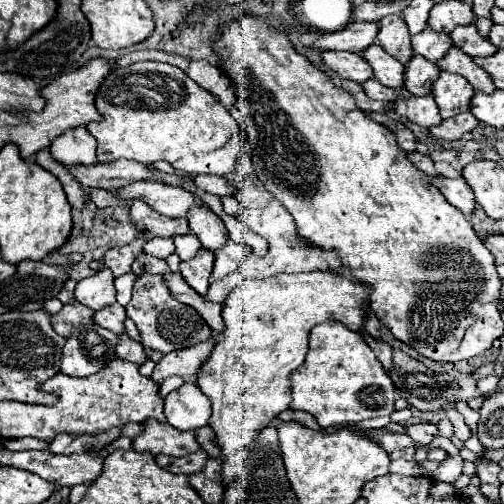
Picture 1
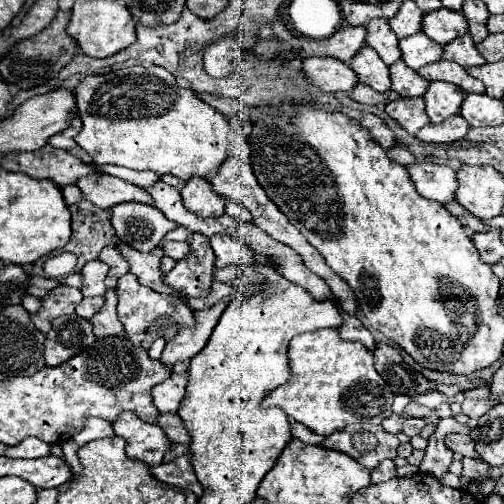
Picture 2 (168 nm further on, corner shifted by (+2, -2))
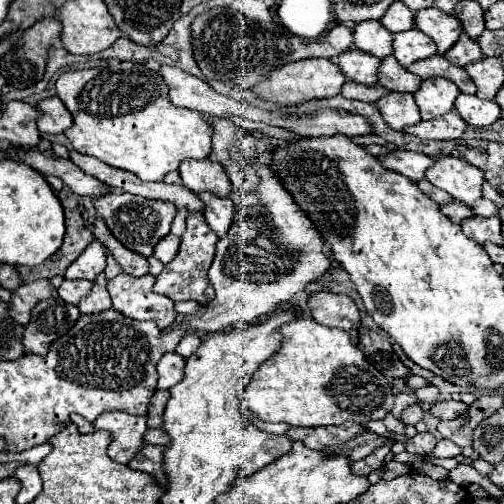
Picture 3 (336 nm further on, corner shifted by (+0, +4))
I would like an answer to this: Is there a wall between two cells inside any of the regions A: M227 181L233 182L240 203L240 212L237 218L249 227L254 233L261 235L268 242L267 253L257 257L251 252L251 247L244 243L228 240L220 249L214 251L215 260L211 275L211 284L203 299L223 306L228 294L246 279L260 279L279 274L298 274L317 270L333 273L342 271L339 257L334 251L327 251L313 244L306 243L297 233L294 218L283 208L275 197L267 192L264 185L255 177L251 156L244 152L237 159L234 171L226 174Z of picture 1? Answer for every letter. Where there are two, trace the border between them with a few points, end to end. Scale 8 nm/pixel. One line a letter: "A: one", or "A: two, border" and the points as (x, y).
A: two, border (252, 253), (235, 271), (212, 281)

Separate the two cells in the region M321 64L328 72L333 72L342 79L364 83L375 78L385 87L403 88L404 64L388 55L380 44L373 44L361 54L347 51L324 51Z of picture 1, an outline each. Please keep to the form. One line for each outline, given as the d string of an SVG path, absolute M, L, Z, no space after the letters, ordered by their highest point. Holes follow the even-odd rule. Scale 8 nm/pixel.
M380 44L370 45L361 54L363 60L370 64L371 72L374 72L374 78L379 83L392 89L403 88L404 64L394 60Z
M324 51L321 54L321 64L328 72L333 72L342 79L350 79L356 83L364 83L374 78L370 64L363 60L362 54L347 51Z

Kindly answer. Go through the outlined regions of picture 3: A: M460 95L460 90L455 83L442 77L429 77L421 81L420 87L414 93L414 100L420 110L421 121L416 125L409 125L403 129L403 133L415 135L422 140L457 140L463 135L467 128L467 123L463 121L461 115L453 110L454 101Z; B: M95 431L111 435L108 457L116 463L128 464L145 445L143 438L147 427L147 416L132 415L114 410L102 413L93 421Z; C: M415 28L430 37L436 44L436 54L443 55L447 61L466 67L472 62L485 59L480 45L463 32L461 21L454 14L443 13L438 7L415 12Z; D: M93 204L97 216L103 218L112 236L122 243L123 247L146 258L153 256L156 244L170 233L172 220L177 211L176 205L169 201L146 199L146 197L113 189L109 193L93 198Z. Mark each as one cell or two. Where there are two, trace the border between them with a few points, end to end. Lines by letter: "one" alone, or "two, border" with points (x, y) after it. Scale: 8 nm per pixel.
A: two, border (452, 110), (433, 118), (421, 120)
B: one
C: two, border (462, 31), (453, 44), (443, 56)
D: one

